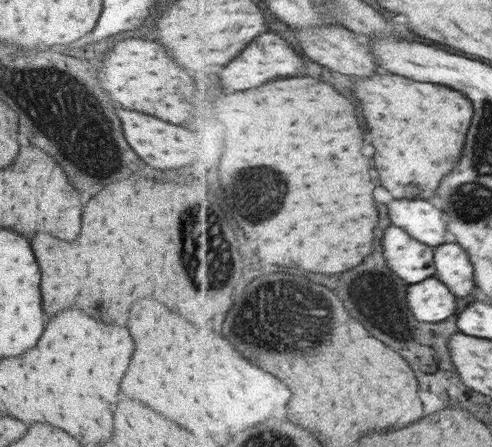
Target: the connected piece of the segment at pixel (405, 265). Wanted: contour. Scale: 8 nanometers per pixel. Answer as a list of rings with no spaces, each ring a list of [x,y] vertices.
[[[398,226],[386,230],[384,254],[388,254],[392,270],[410,284],[424,282],[438,274],[435,247],[420,242]]]

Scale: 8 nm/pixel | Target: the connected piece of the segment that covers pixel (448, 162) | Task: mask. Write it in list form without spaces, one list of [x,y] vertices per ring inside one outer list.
[[[394,73],[358,80],[356,96],[364,104],[364,116],[368,118],[368,126],[374,134],[374,146],[378,150],[376,168],[380,170],[382,180],[392,184],[392,188],[394,180],[400,184],[390,192],[396,198],[432,198],[444,176],[462,160],[472,115],[476,114],[473,100],[464,92],[446,85],[420,82]]]

